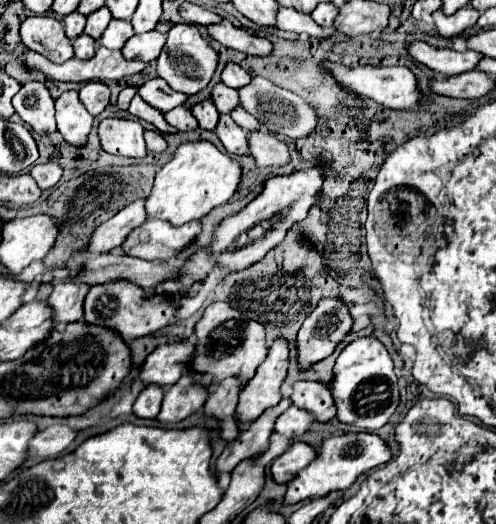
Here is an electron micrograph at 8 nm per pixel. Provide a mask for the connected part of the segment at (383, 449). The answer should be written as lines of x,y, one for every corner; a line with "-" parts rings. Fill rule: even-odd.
345,433
339,437
327,437
327,439
323,439
321,447
317,449
315,459
305,469
301,469
295,475
295,479
291,479
287,483
287,493
285,493
283,505
293,505
293,503
299,503
305,499
313,501
317,497
329,495
331,491
345,491
355,483
355,479
361,473
375,469
379,465
385,465
389,459
391,459
391,451
389,451
387,443
383,439
379,439
377,435

